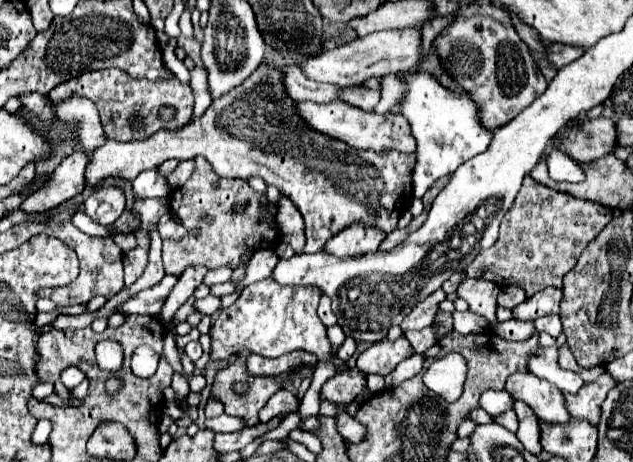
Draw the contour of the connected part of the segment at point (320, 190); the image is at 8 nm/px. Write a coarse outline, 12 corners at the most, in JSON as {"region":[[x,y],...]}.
{"region":[[278,69],[202,117],[106,141],[86,185],[202,155],[304,217],[302,253],[354,221],[396,229],[416,153],[308,129]]}

